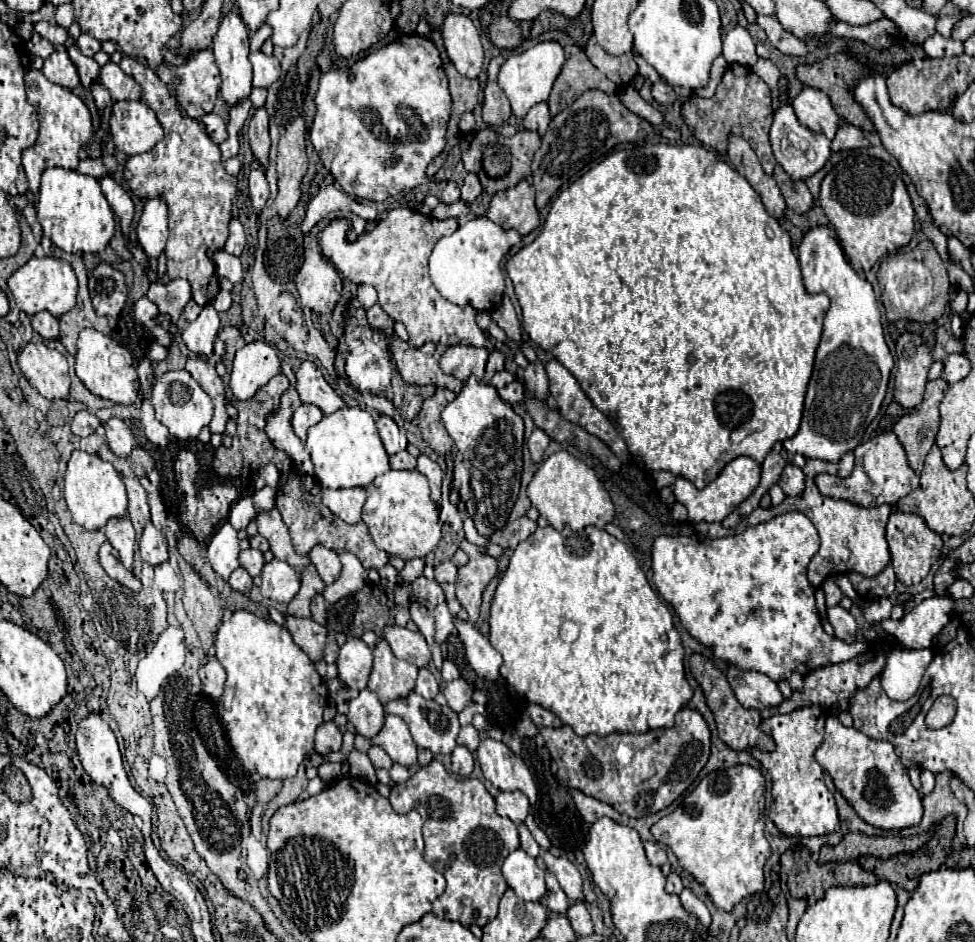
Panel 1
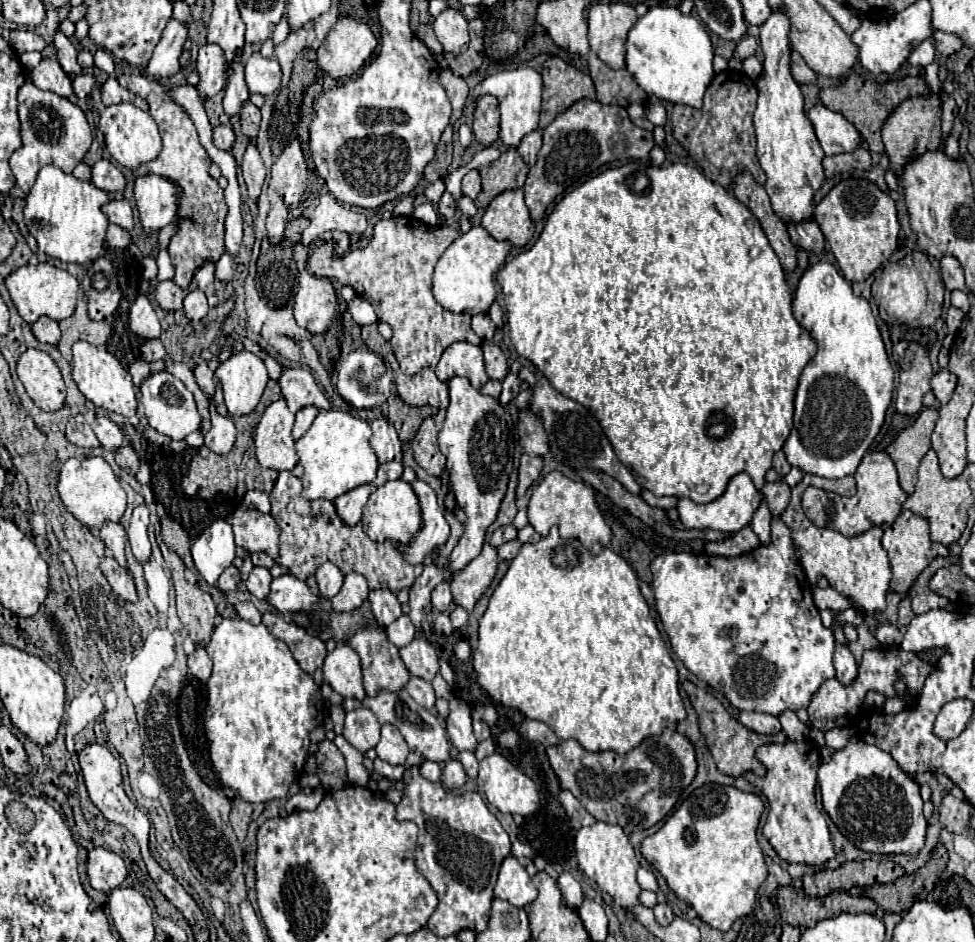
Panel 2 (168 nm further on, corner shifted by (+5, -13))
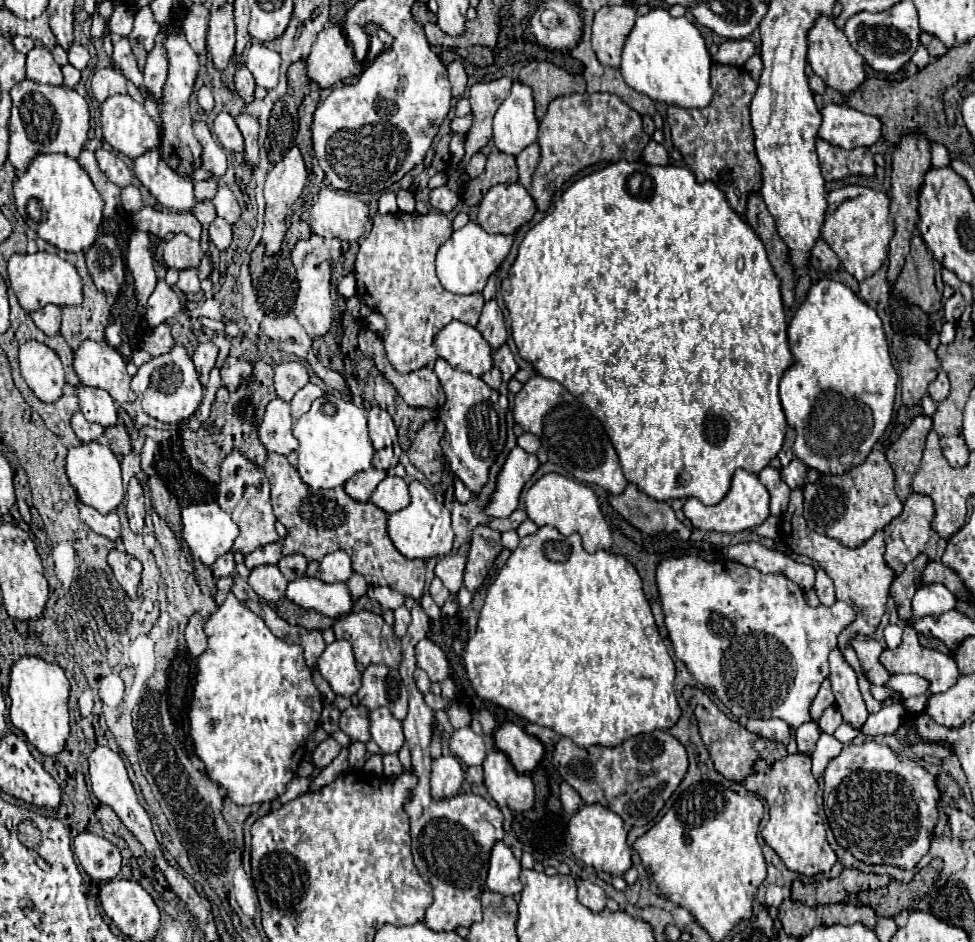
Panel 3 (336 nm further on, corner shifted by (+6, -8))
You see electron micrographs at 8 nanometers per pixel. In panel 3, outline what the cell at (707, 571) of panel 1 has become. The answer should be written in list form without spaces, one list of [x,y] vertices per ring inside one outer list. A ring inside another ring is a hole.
[[[699,557],[661,561],[657,567],[657,587],[677,659],[681,659],[689,673],[713,691],[733,715],[755,719],[777,717],[791,729],[811,721],[809,705],[829,675],[827,655],[837,647],[837,635],[855,619],[849,605],[835,601],[833,607],[821,605],[813,609],[805,603],[803,589],[785,575],[763,575],[735,561],[707,563]]]

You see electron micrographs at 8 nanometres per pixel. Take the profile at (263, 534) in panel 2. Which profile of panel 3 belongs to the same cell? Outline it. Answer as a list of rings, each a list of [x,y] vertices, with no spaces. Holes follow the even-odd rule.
[[[233,449],[223,461],[221,461],[221,471],[219,471],[219,493],[217,493],[217,503],[223,511],[231,515],[231,519],[239,527],[239,535],[233,543],[233,553],[241,551],[243,555],[249,555],[257,547],[263,547],[267,543],[279,541],[279,535],[275,531],[275,515],[271,509],[271,499],[269,499],[269,481],[265,477],[265,471],[255,465],[251,459],[247,459],[239,449]]]

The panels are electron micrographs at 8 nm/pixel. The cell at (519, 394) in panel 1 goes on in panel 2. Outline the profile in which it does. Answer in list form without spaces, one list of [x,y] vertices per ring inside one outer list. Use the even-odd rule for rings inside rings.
[[[510,372],[510,374],[502,380],[502,386],[504,386],[504,390],[502,390],[502,394],[500,394],[500,404],[502,404],[502,406],[508,406],[508,404],[518,396],[520,380],[518,380],[516,374]]]

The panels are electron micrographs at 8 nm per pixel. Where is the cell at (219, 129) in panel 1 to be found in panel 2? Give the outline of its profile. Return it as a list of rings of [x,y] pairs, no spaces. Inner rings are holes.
[[[216,126],[212,130],[212,140],[214,140],[214,146],[220,148],[220,150],[230,150],[232,144],[234,144],[234,132],[230,126]]]

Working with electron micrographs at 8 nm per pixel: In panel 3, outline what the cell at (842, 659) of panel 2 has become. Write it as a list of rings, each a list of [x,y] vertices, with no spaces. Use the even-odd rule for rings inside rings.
[[[837,647],[829,653],[829,665],[831,665],[829,681],[833,687],[835,703],[843,713],[843,723],[861,729],[869,713],[865,709],[861,691],[857,687],[857,675],[851,669],[851,665],[843,659],[843,653]]]

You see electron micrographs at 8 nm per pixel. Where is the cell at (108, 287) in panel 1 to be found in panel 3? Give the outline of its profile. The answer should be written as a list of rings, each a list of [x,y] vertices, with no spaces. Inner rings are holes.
[[[105,233],[97,237],[85,255],[87,269],[97,285],[107,295],[115,295],[125,279],[125,265],[115,235]]]

